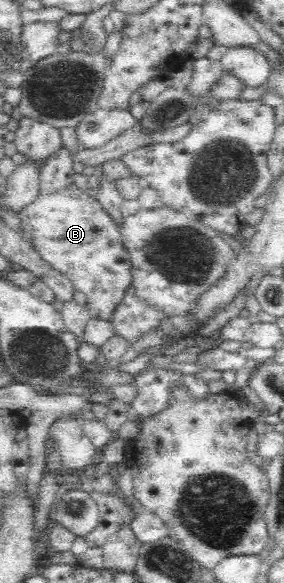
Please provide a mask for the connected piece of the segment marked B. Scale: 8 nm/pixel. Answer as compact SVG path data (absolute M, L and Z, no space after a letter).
M66 148L51 153L46 157L44 175L41 177L36 199L18 210L17 215L25 235L32 240L33 252L50 268L63 273L76 290L86 295L91 318L109 321L132 288L131 259L121 245L117 223L96 198L90 197L75 185L74 174L73 157Z

